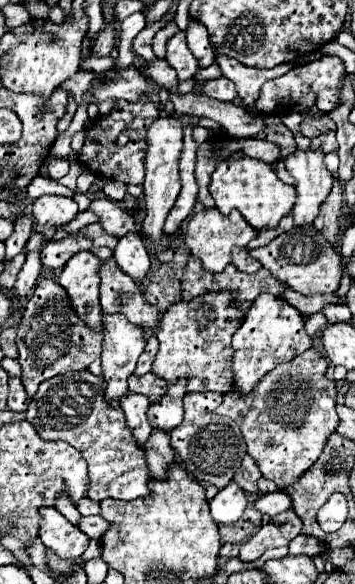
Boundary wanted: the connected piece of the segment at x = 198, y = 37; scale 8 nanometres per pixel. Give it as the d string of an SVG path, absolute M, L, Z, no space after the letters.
M198 20L188 22L186 40L188 40L188 48L198 58L200 68L214 64L214 46L210 44L210 36L208 36L206 28L202 28L202 24L198 24Z

